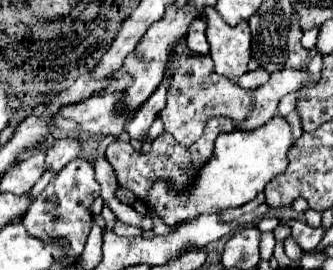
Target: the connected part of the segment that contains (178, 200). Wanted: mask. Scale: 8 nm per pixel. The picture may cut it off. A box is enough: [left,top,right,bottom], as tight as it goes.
[148,115,292,225]

